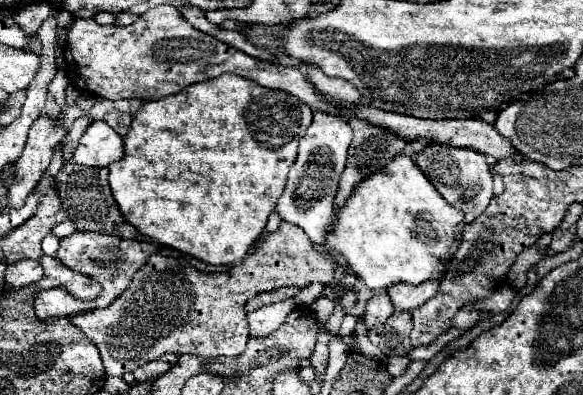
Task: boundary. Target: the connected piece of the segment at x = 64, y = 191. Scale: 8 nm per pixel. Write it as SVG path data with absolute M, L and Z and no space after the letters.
M70 159L70 161L64 161L54 181L56 181L56 191L60 195L60 201L64 209L68 211L68 217L76 223L78 231L94 231L94 233L106 233L106 235L120 237L118 227L124 225L126 219L122 211L118 209L118 203L114 203L114 197L108 185L108 169L82 167Z

